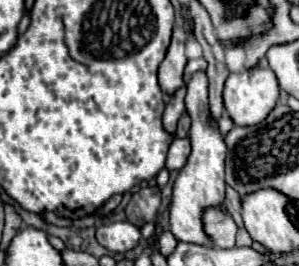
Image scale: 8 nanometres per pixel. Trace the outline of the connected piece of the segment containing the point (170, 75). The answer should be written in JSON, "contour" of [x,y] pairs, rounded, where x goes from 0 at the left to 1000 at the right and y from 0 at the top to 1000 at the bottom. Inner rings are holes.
{"contour":[[[582,102],[575,154],[555,192],[555,222],[535,237],[535,259],[528,259],[535,327],[562,357],[575,357],[595,327],[609,327],[609,274],[629,229],[615,199],[615,162],[622,162],[622,117],[609,102]]]}

